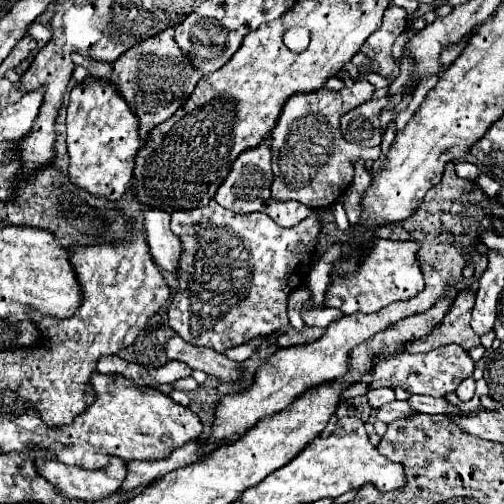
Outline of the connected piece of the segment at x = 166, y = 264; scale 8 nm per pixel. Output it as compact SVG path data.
M141 204L141 212L145 216L145 230L149 238L151 254L159 268L179 274L179 258L181 258L181 238L171 232L169 212L161 208L145 208Z

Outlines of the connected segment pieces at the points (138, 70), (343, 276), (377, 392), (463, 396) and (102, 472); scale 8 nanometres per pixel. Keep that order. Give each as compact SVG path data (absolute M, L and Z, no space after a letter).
M173 28L163 30L161 34L143 40L141 44L129 48L125 54L121 54L115 62L101 62L101 60L91 60L81 54L71 56L75 64L87 68L87 72L95 78L105 78L111 80L131 106L131 110L139 116L139 134L141 140L145 134L149 134L157 124L165 122L171 118L177 108L191 96L193 88L201 80L201 72L197 72L185 54L179 50L179 46L173 40Z
M373 238L367 244L355 248L359 262L353 272L331 274L331 284L325 292L325 306L335 306L343 314L353 312L379 312L381 308L417 296L423 290L423 274L417 264L417 244L415 242L393 242L383 238Z
M375 388L375 390L367 392L367 398L369 398L371 408L379 408L379 406L383 406L387 402L393 402L395 392L393 392L393 388Z
M467 378L467 380L465 380L465 382L455 390L455 394L459 396L461 402L471 400L471 398L475 396L475 378Z
M35 448L33 454L35 454L35 464L37 464L39 474L43 478L47 478L53 486L57 486L67 498L79 498L85 502L103 500L103 498L111 496L113 492L117 492L117 488L121 486L121 482L125 478L125 460L115 458L115 456L113 456L113 460L109 460L109 466L97 468L97 470L87 470L87 468L63 464L59 460L49 460L49 458L45 458L45 452L41 452L41 448Z

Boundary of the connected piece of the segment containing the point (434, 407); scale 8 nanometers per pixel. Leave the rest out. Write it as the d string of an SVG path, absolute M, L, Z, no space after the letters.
M411 394L407 404L413 404L413 410L417 412L425 412L425 414L457 414L457 406L449 404L447 400L443 398L431 398L431 396L417 396L417 394Z

